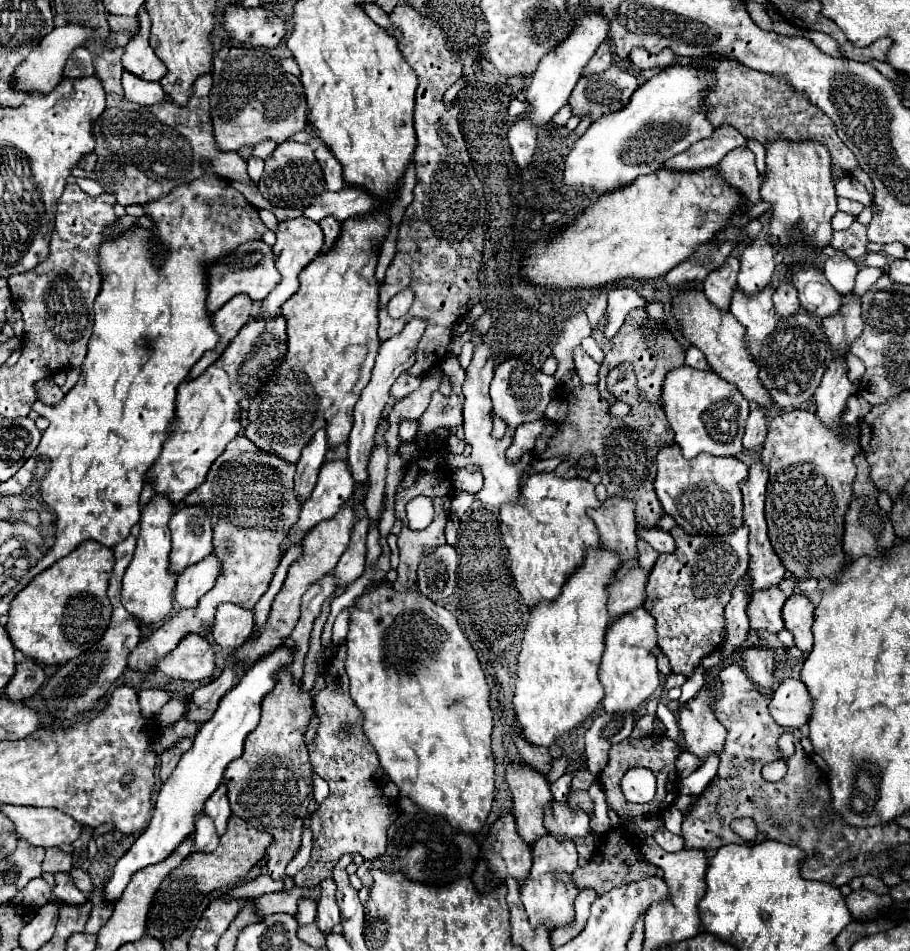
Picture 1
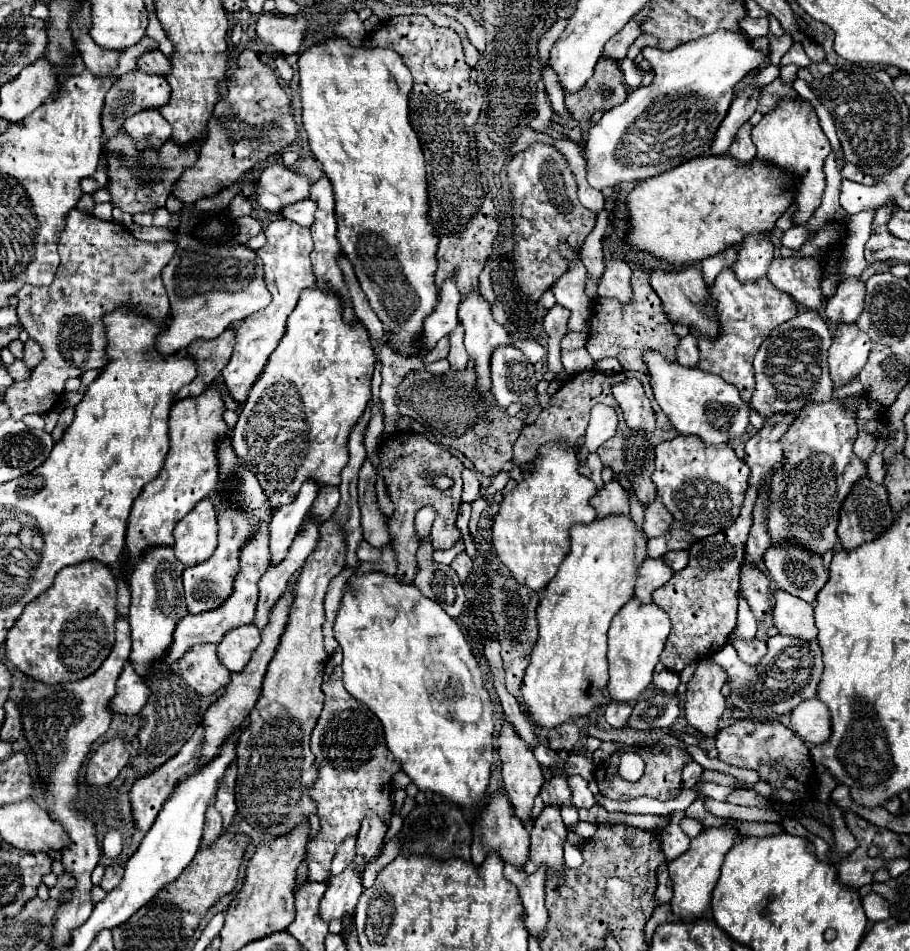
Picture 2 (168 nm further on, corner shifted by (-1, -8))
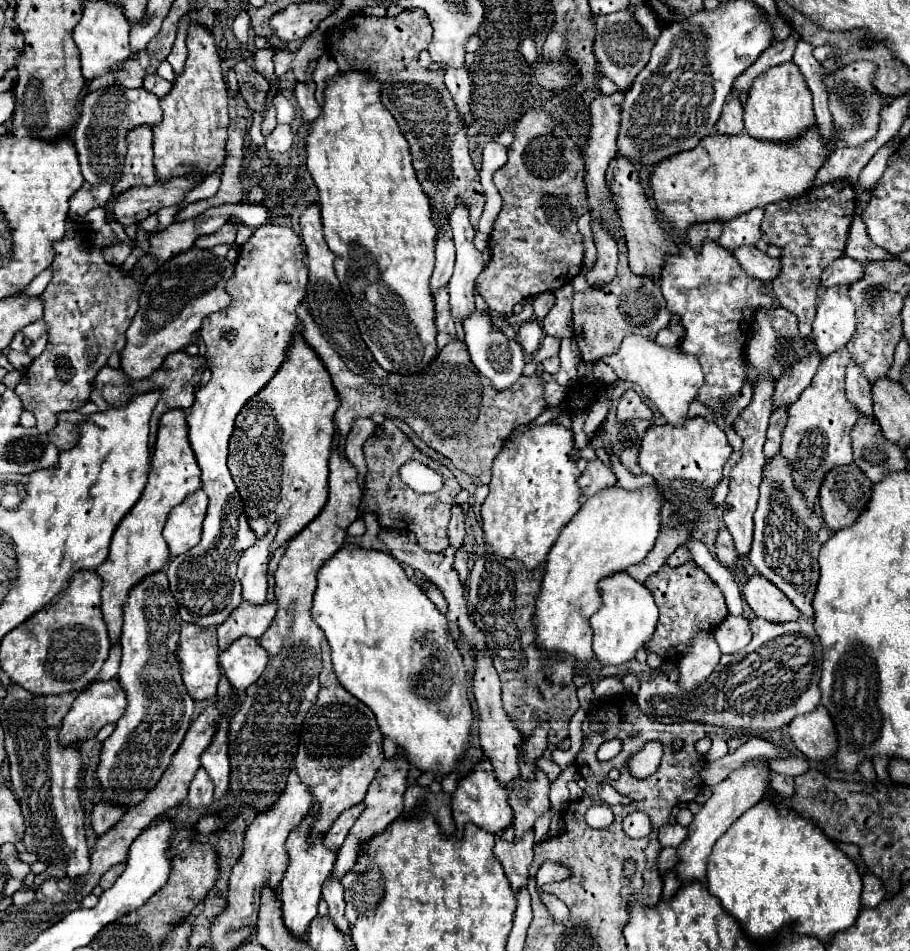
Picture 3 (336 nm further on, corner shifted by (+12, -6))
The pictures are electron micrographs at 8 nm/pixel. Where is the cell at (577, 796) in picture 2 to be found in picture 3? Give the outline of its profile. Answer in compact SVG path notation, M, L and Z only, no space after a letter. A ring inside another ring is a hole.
M540 757L540 759L536 761L536 765L538 765L546 775L548 775L550 783L554 783L554 781L558 779L558 775L560 775L560 765L554 763L550 757Z

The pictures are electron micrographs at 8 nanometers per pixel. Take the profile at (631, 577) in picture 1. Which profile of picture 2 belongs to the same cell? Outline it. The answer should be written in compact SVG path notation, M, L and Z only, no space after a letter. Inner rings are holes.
M663 557L647 559L643 563L643 567L639 569L639 579L635 585L635 597L643 603L649 603L653 591L663 587L671 577L673 577L673 569L663 561Z

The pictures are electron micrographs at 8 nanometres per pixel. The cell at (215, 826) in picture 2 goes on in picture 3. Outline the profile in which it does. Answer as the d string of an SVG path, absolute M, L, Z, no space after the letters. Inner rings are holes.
M198 769L196 777L190 783L190 793L188 793L188 805L192 809L208 809L212 805L212 781L208 779L204 769Z

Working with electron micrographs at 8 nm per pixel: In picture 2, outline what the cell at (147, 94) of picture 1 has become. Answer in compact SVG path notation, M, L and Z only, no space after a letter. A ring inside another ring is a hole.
M145 109L145 113L137 113L137 115L129 117L129 121L125 121L125 129L133 137L137 151L161 149L163 143L171 137L171 125L161 117L161 113L157 109Z

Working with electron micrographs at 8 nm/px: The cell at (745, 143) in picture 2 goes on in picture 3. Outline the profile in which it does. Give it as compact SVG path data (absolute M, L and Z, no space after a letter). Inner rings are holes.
M732 95L728 97L724 109L722 109L722 115L716 123L716 129L718 133L724 133L724 135L738 135L744 131L744 123L742 123L742 105L738 99L734 99Z

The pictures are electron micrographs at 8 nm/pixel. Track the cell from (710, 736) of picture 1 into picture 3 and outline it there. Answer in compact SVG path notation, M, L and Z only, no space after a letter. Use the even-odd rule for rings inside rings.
M698 633L682 659L678 661L678 685L686 693L696 691L704 679L716 669L722 653L716 645L716 639L712 633Z

